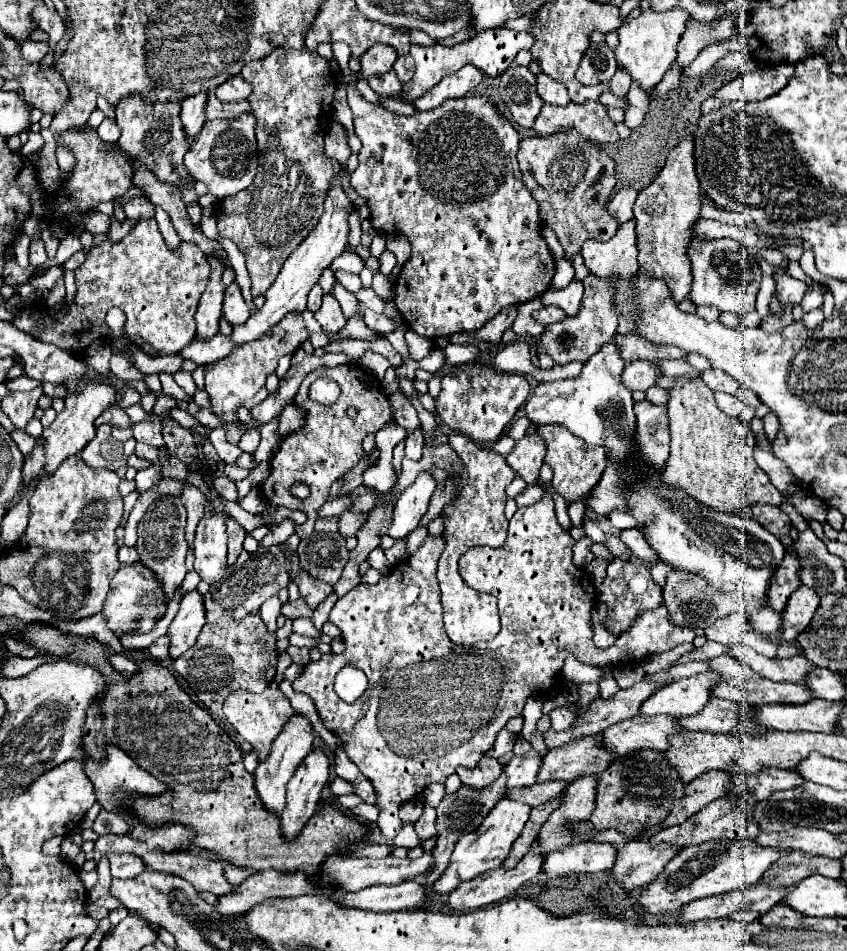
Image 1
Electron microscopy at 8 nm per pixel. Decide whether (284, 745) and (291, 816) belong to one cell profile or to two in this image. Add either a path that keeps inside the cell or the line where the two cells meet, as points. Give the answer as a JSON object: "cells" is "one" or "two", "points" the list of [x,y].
{"cells":"two","points":[[279,813],[282,812],[285,806],[287,783],[294,775],[296,768],[302,763],[302,760],[313,750]]}

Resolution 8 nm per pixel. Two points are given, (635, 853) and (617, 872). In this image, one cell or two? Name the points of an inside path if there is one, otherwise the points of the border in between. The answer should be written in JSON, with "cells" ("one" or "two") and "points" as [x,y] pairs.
{"cells":"one","points":[[627,862]]}

